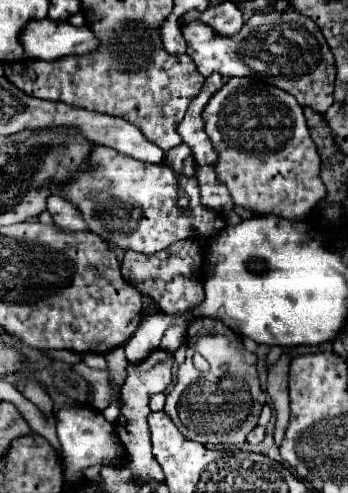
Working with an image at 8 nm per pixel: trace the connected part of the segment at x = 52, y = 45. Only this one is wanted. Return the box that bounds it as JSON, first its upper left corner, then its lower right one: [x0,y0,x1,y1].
[19,21,97,61]

